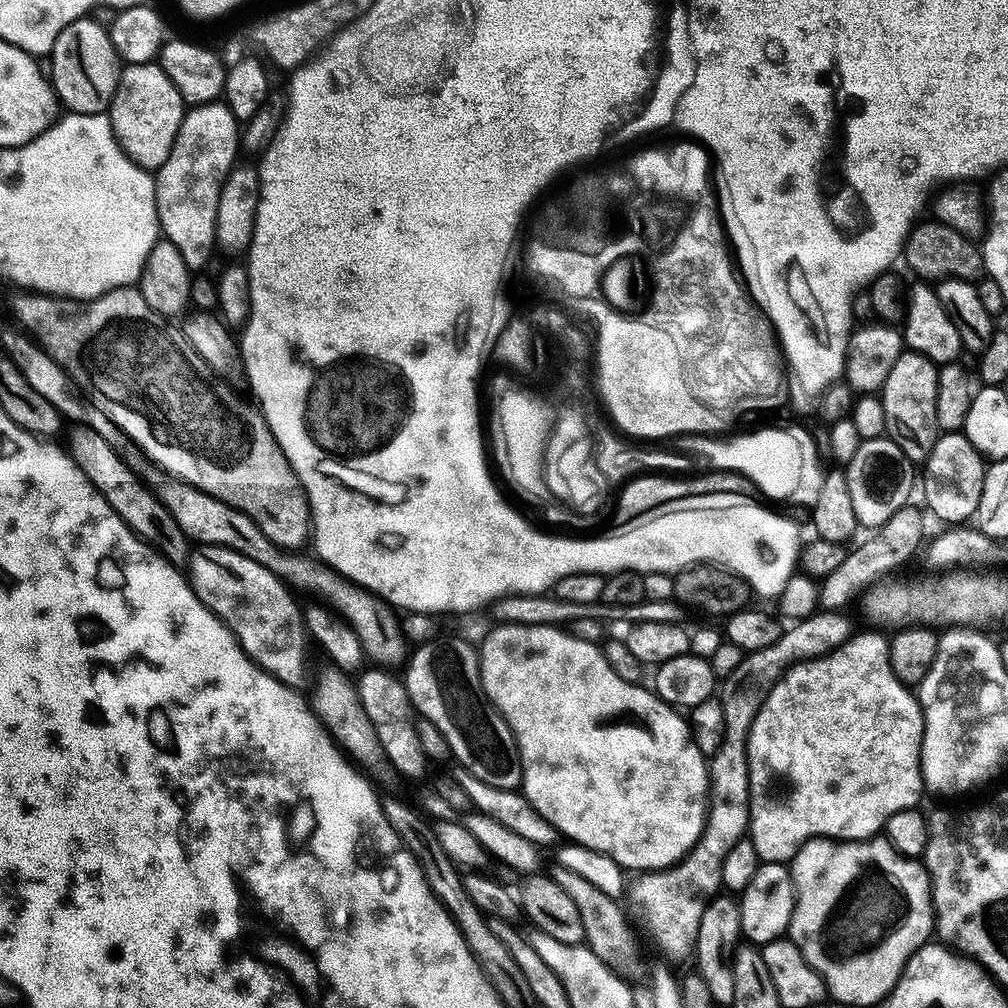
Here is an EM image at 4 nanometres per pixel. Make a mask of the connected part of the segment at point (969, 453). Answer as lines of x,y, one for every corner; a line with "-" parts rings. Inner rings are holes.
963,431
937,435
934,450
930,450
927,460
922,464
922,488
924,484
927,511
945,520
948,526
960,526
971,521
978,510
978,498
982,498
985,467
985,457
980,455

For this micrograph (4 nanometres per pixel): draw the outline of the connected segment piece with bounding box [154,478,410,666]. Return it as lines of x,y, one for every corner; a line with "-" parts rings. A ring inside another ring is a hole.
164,478
160,485
155,485
154,491
162,502
162,506
170,510
174,522
178,522
178,526
189,541
197,545
226,547
237,551
238,554
249,556
254,562
261,563
266,569
279,576
297,593
309,592
310,595
317,596
320,599
317,601
327,605
352,628
354,634
357,635
358,642
361,643
365,657
373,665
392,666
388,664
401,663
400,665
403,665
405,663
410,652
410,645
404,638
401,621
397,613
373,592
368,592
352,581
344,579
340,573
333,572
331,568
311,555
310,557
300,556
304,554
293,554
291,551
282,550
279,544
267,540
260,527
249,516
222,503
218,498
198,490
185,480

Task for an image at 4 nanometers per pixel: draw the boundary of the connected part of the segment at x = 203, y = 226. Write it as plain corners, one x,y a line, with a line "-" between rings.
223,102
197,104
189,107
182,118
182,126
178,126
178,134
174,138
174,146
170,146
170,158
160,168
155,169
156,209
163,239
174,242
178,246
178,254
186,262
190,270
204,270
216,247
216,219
218,218
218,194
222,194
224,180
237,163
236,152
241,151
241,125
234,114

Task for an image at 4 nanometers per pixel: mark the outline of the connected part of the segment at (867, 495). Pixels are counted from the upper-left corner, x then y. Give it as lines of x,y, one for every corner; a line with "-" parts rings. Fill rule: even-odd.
887,438
879,440
861,440
858,454
846,466
850,498
854,505
857,525
864,530
874,530
887,522
902,506
912,499
912,487
917,487
918,472
913,461
909,460
902,450

